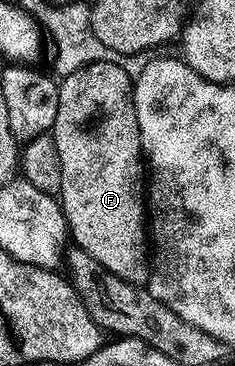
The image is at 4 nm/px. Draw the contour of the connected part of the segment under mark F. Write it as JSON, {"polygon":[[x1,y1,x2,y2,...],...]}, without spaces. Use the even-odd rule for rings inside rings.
{"polygon":[[114,61,90,63,78,71,74,71,59,82,58,115,54,115,54,123,52,124,50,135,58,147,58,163,62,163,62,183,60,184,58,200,60,208,64,211,66,229,70,234,71,240,73,237,76,240,73,242,79,248,85,249,91,257,98,259,98,263,102,263,102,267,106,267,106,271,118,275,118,279,122,279,126,283,137,287,144,287,147,286,150,272,150,245,146,240,146,158,140,148,138,119,136,118,136,108,132,98,133,84,133,78,129,77,127,71]]}

